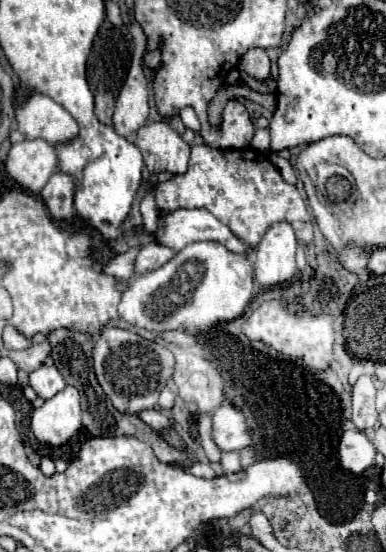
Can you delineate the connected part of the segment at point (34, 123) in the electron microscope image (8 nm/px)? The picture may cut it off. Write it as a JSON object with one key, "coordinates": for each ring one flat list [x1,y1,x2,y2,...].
{"coordinates":[[32,92,28,96,28,100,16,108,16,126,28,140,42,138,42,140,48,140,50,144,68,142,74,136,78,136,76,120,60,104,56,104,52,98,48,98,44,94,38,94,38,92]]}

